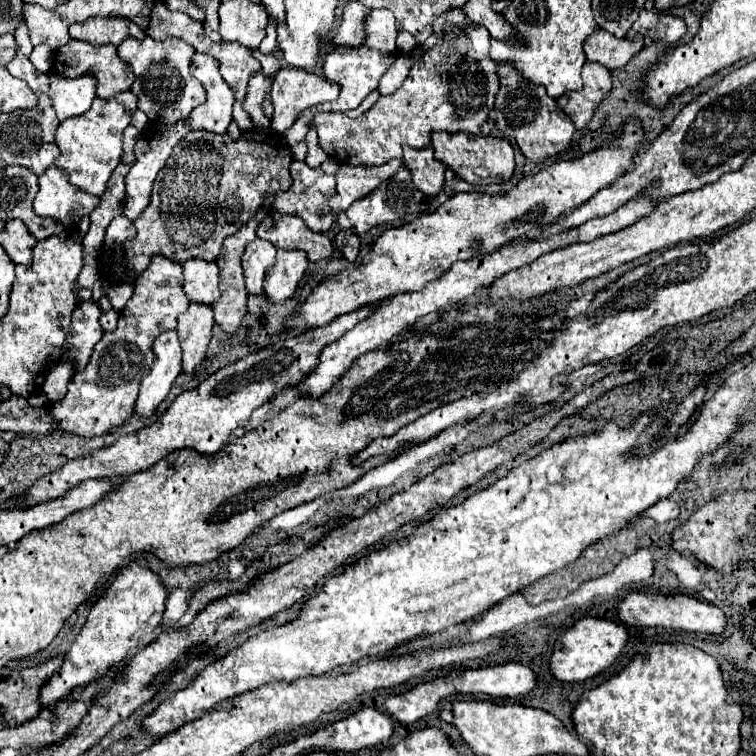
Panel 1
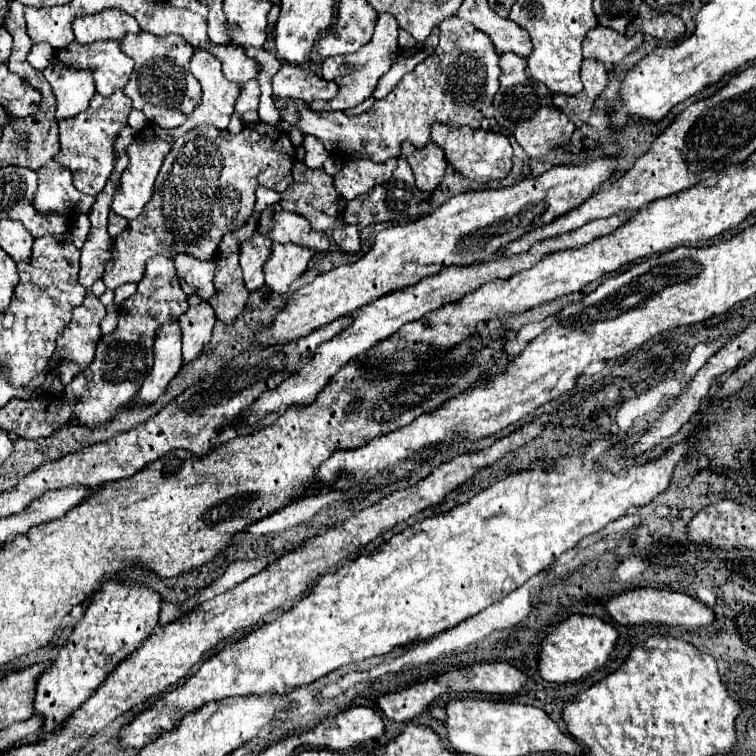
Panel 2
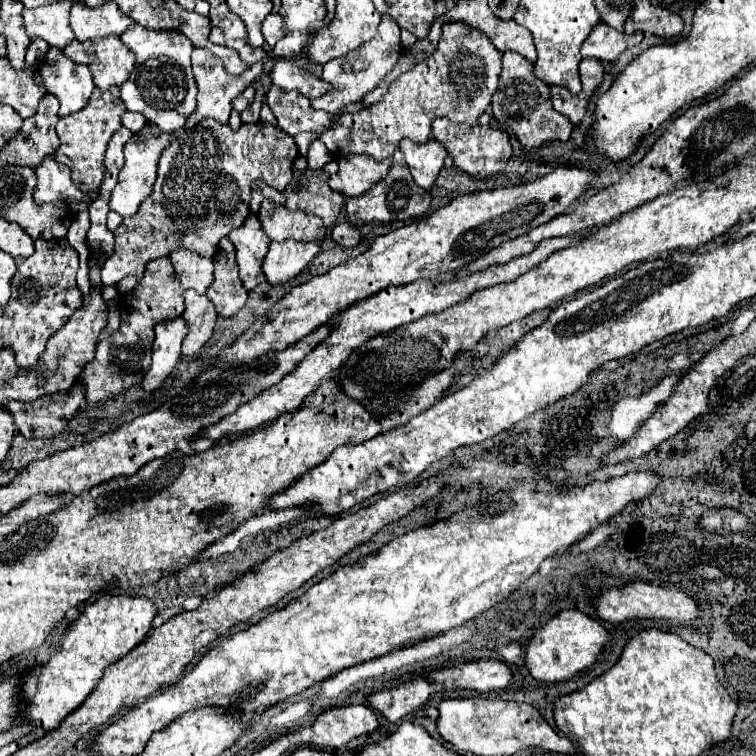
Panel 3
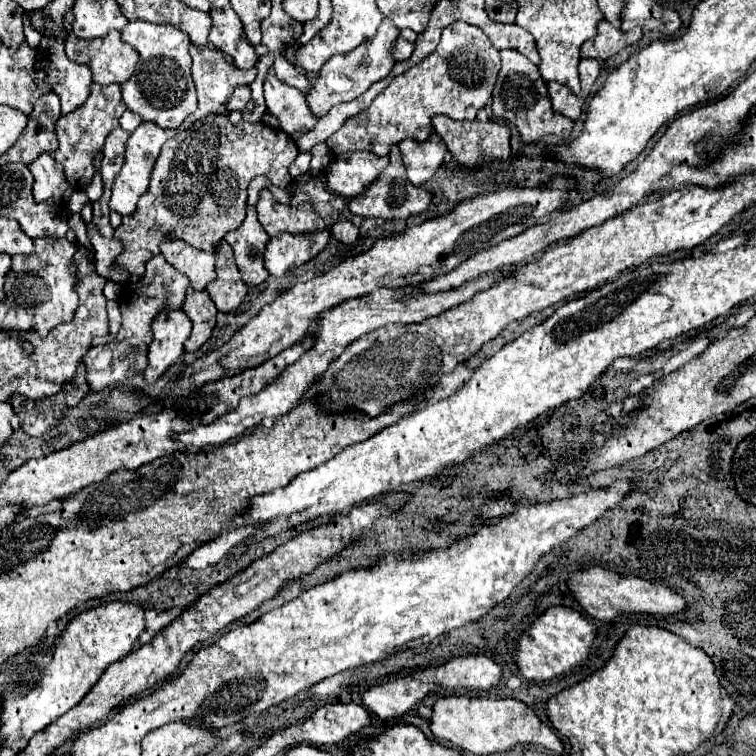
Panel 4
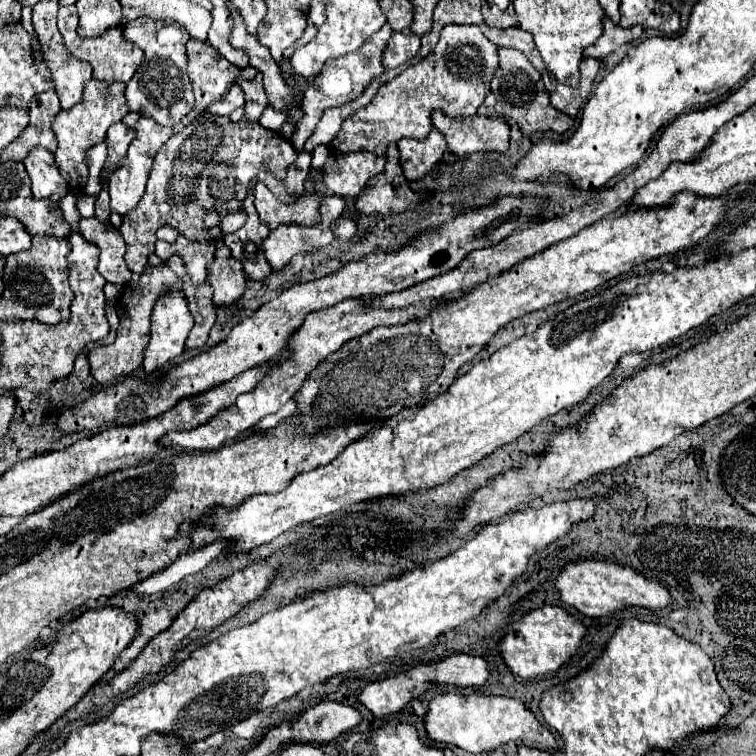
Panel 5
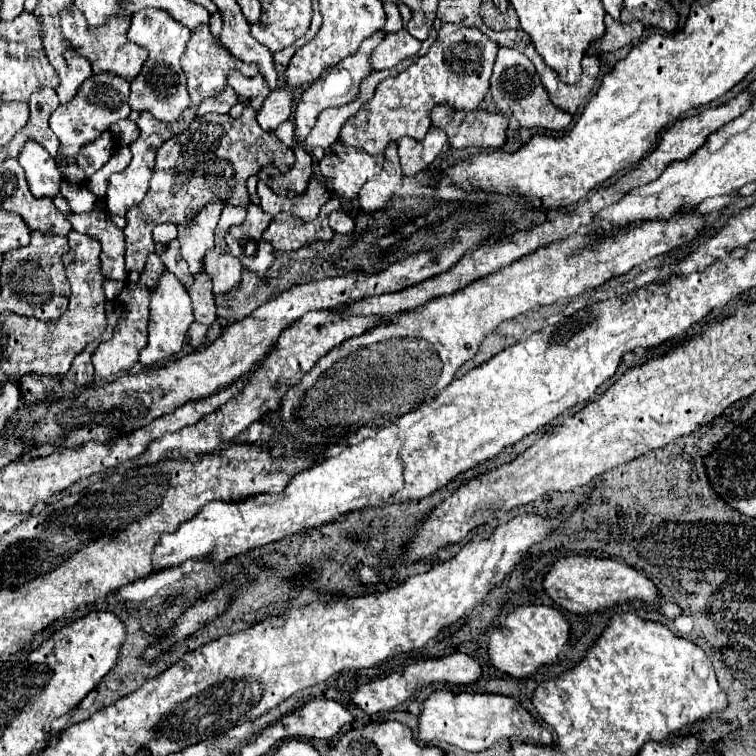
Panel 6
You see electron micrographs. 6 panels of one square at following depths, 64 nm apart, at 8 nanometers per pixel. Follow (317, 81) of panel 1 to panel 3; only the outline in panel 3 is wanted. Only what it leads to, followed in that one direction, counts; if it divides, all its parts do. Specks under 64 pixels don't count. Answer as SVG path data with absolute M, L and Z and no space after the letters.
M286 59L276 62L272 74L272 82L284 90L298 90L306 98L316 98L328 92L328 84L310 72L299 68L295 62Z

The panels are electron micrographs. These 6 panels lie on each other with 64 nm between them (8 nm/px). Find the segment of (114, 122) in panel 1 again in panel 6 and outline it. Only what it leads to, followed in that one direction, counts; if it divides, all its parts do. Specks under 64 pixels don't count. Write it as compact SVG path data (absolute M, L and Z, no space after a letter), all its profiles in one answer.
M110 72L108 74L92 74L88 80L84 80L80 90L68 104L60 104L52 112L50 128L60 140L60 158L62 156L70 158L70 162L66 166L60 166L60 172L66 180L76 182L76 184L86 182L84 170L78 168L78 164L76 164L76 156L84 144L96 140L104 130L108 130L110 124L114 124L120 118L128 118L128 114L130 114L130 104L126 100L128 96L130 96L128 80L118 78L116 74L110 74Z

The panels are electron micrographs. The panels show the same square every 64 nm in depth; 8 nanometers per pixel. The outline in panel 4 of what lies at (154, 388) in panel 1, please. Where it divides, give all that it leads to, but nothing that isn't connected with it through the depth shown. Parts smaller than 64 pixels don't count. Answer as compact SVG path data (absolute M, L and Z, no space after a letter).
M164 310L152 322L154 340L148 346L148 366L144 370L146 384L156 382L168 366L184 352L184 342L190 336L192 322L182 310Z

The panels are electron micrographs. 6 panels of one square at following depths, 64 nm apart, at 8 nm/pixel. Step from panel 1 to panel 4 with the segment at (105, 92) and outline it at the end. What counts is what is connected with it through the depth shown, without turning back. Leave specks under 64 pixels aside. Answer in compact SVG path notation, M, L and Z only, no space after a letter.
M70 28L66 36L66 54L74 62L88 64L92 68L94 82L108 86L112 82L124 84L140 58L140 54L120 38L120 32L108 32L100 40L80 40Z

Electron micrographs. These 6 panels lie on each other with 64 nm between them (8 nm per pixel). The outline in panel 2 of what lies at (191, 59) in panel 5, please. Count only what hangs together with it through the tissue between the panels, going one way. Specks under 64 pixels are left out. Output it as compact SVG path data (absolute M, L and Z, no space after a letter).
M204 50L194 52L190 72L202 86L202 98L194 110L194 122L214 124L224 130L230 122L230 114L234 112L234 102L240 96L240 84L226 80L220 70L220 60Z

